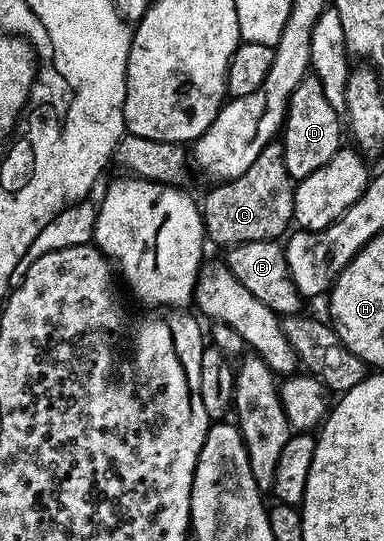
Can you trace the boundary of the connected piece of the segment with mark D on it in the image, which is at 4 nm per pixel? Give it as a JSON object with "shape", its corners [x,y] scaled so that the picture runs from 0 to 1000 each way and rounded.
{"shape":[[[802,133],[753,185],[732,242],[742,311],[760,333],[805,325],[805,318],[826,318],[836,303],[857,303],[862,290],[888,275],[883,233],[888,240],[885,205],[872,203],[857,185],[846,185],[831,142],[815,133]]]}

